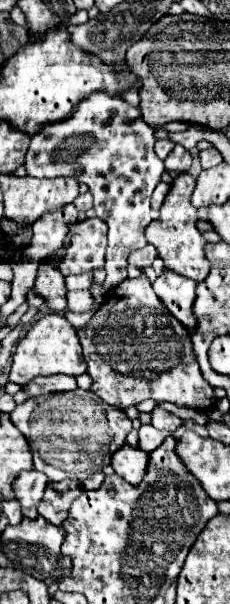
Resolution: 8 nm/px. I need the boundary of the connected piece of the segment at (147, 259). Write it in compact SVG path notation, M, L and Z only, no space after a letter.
M146 245L144 249L138 249L138 251L134 251L134 253L128 257L128 263L130 263L130 265L136 265L138 269L144 269L144 267L152 265L154 257L156 257L156 247L152 247L152 245Z

